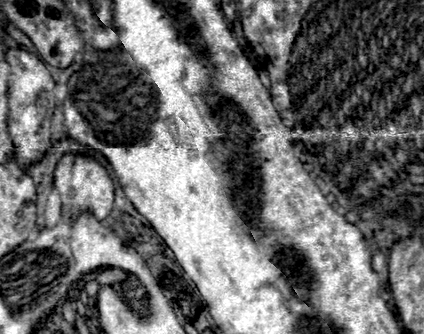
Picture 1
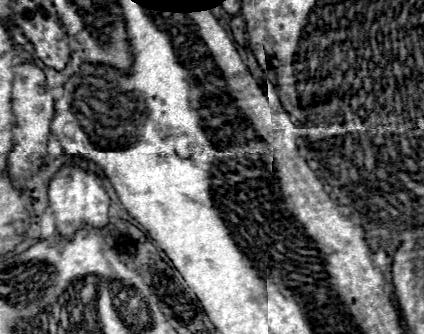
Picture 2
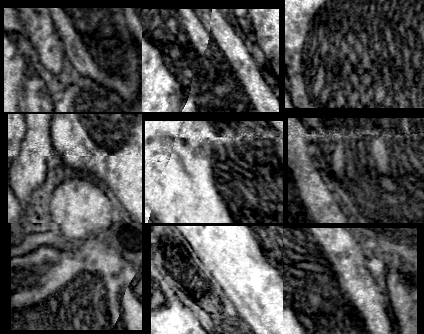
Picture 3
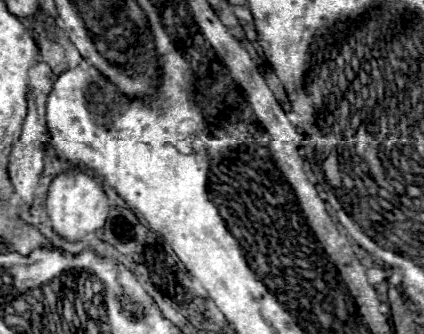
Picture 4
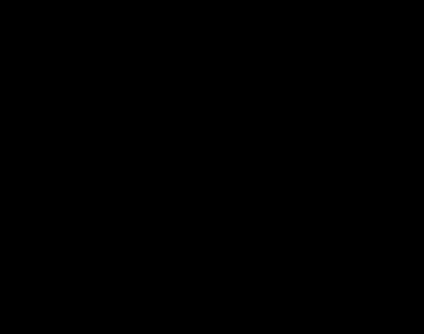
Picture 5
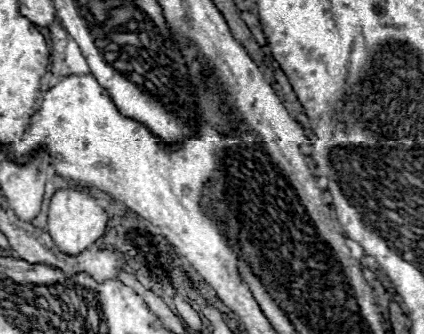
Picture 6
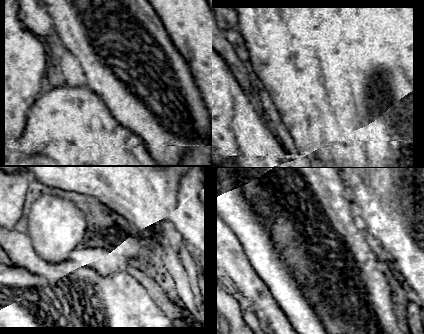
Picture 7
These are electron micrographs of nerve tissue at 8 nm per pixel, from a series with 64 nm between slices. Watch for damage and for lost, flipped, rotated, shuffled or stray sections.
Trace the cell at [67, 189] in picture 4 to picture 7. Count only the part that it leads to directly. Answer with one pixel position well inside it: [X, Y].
[56, 225]

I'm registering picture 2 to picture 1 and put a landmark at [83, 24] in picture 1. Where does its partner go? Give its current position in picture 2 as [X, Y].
[78, 29]

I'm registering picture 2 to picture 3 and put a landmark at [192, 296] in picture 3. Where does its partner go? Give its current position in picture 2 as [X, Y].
[178, 318]

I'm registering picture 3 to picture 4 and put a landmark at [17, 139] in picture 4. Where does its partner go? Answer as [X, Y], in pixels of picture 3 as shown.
[20, 154]

